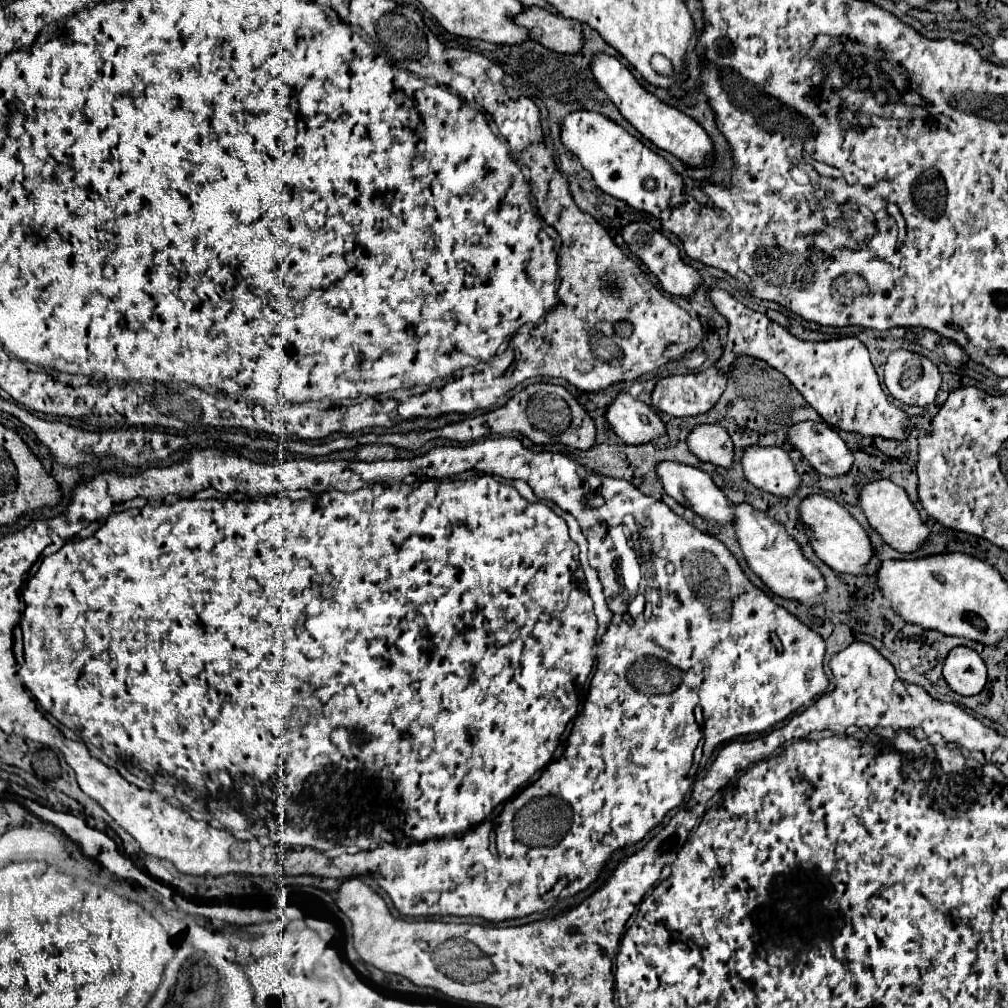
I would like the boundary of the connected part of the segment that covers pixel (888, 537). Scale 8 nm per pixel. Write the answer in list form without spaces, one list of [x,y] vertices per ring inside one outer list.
[[[881,479],[881,481],[873,481],[873,483],[865,485],[861,491],[861,497],[859,497],[859,505],[861,505],[863,513],[867,515],[869,523],[877,529],[877,533],[893,549],[897,549],[901,553],[913,553],[913,551],[921,549],[927,543],[927,539],[931,537],[931,527],[927,523],[923,523],[919,511],[907,497],[907,491],[889,479]]]

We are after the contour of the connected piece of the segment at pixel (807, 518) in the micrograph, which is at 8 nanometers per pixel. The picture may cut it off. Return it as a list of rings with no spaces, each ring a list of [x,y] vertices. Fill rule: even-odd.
[[[811,495],[801,503],[801,517],[807,525],[807,537],[811,539],[813,551],[821,561],[825,561],[831,569],[839,573],[865,573],[865,565],[875,555],[875,549],[871,545],[871,537],[867,535],[867,531],[849,515],[845,507],[841,507],[837,501],[825,495]]]

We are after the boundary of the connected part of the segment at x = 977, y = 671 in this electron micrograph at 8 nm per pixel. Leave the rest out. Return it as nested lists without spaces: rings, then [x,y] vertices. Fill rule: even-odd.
[[[955,647],[943,665],[943,677],[959,695],[977,695],[987,683],[987,667],[977,651]]]

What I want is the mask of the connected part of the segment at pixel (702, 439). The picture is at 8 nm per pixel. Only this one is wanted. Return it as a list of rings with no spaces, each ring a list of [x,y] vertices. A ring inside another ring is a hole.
[[[699,425],[687,437],[687,445],[693,455],[701,461],[709,461],[713,465],[731,467],[735,461],[735,447],[725,431],[719,425]]]

